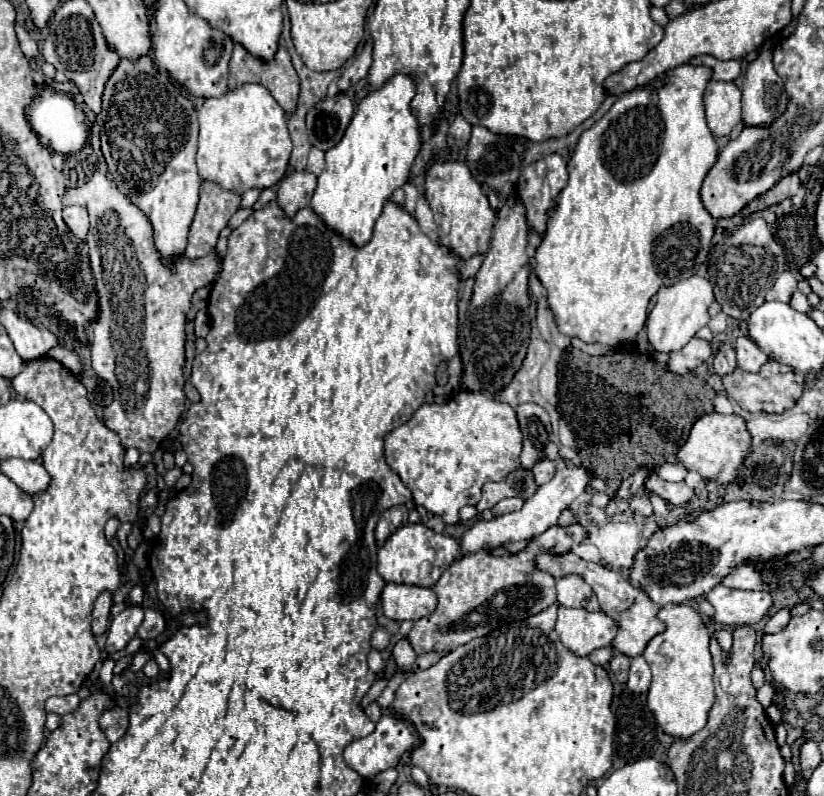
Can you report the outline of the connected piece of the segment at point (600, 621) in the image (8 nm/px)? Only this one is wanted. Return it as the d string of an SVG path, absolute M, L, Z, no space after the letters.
M558 606L556 632L566 648L578 656L588 656L592 650L612 644L616 622L602 610L588 612L584 608Z

